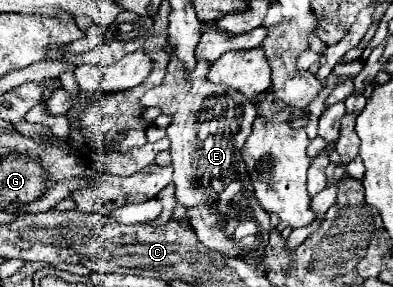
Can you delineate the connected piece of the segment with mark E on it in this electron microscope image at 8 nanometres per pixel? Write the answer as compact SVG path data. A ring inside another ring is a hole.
M166 41L164 51L170 55L170 63L166 69L166 77L160 85L162 89L162 113L174 117L172 125L166 129L172 139L172 169L174 169L174 185L176 185L176 199L178 205L186 207L186 215L190 225L198 233L198 239L212 249L218 249L228 255L236 255L240 259L250 261L250 265L260 267L260 253L268 243L270 235L270 219L268 213L262 209L254 195L254 187L250 183L248 169L242 161L242 147L252 133L252 123L256 119L256 105L246 99L240 91L230 89L228 85L214 85L208 81L210 61L196 61L196 69L186 73L186 67L172 51L170 41Z

